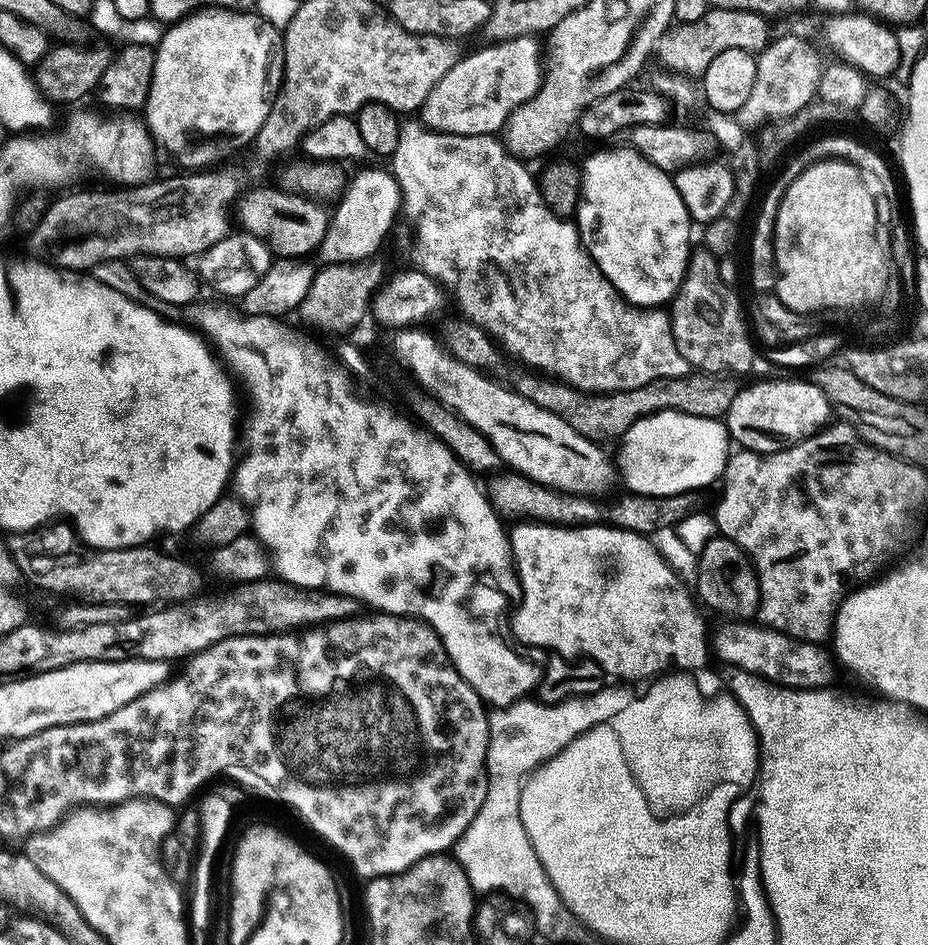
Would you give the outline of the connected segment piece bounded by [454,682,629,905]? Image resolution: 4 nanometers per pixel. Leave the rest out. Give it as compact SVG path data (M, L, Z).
M612 682L594 694L571 696L561 704L541 704L539 699L525 698L509 708L492 708L489 711L488 749L484 763L488 771L486 798L482 798L482 806L478 814L474 814L474 822L466 826L454 845L454 858L477 893L507 894L528 905L532 900L540 900L544 884L552 884L522 826L521 787L540 765L586 734L590 726L605 723L607 716L624 707L629 694L623 688L623 683Z

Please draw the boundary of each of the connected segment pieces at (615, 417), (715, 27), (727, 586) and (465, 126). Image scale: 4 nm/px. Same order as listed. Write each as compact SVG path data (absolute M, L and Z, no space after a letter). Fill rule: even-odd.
M465 318L445 322L442 343L452 356L466 362L466 366L476 368L493 378L503 378L522 398L534 402L534 406L542 406L542 410L550 410L550 414L558 414L558 418L574 426L578 434L593 442L615 441L623 437L624 432L634 426L634 422L655 412L681 412L694 414L698 418L720 420L727 413L738 391L737 385L728 381L731 379L717 378L712 374L689 374L678 380L655 380L634 390L582 392L578 388L571 388L559 378L536 370L521 370L509 359L505 349L488 335L486 329Z
M709 7L708 12L698 18L698 22L673 23L656 44L654 52L672 67L669 69L673 73L686 78L700 78L703 77L706 66L710 66L710 62L714 62L714 58L718 58L718 54L725 50L746 50L753 54L763 52L770 43L768 24L769 21L759 12Z
M717 534L713 536L710 542L706 542L706 546L702 549L700 553L698 553L698 555L695 557L695 560L696 560L696 588L694 584L694 592L695 592L695 595L698 597L699 603L703 605L705 609L707 609L706 607L708 607L709 610L712 612L721 612L722 615L728 616L724 618L731 618L733 621L736 621L736 622L751 621L753 617L756 616L756 611L758 610L758 606L760 605L760 583L758 582L758 578L756 577L755 567L748 553L743 552L742 549L740 549L739 546L735 544L733 540L727 540L725 536Z
M535 35L516 36L512 40L488 42L485 48L480 48L469 56L461 55L458 63L446 70L446 74L442 74L442 78L424 99L423 119L438 132L453 132L459 136L490 136L499 133L507 125L514 109L529 100L544 79L542 44L536 40L539 39Z

